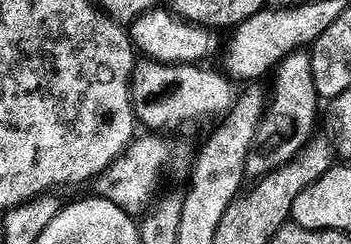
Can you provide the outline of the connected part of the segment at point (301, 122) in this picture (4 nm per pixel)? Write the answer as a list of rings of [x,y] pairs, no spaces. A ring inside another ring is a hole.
[[[299,51],[285,57],[273,74],[272,80],[274,80],[274,102],[271,103],[270,110],[266,109],[261,118],[261,124],[257,128],[257,140],[262,143],[270,141],[277,133],[290,128],[290,138],[287,139],[286,145],[280,146],[274,153],[278,163],[282,163],[287,158],[296,158],[315,136],[314,120],[318,117],[320,98],[316,91],[316,79],[312,79],[309,52]]]

